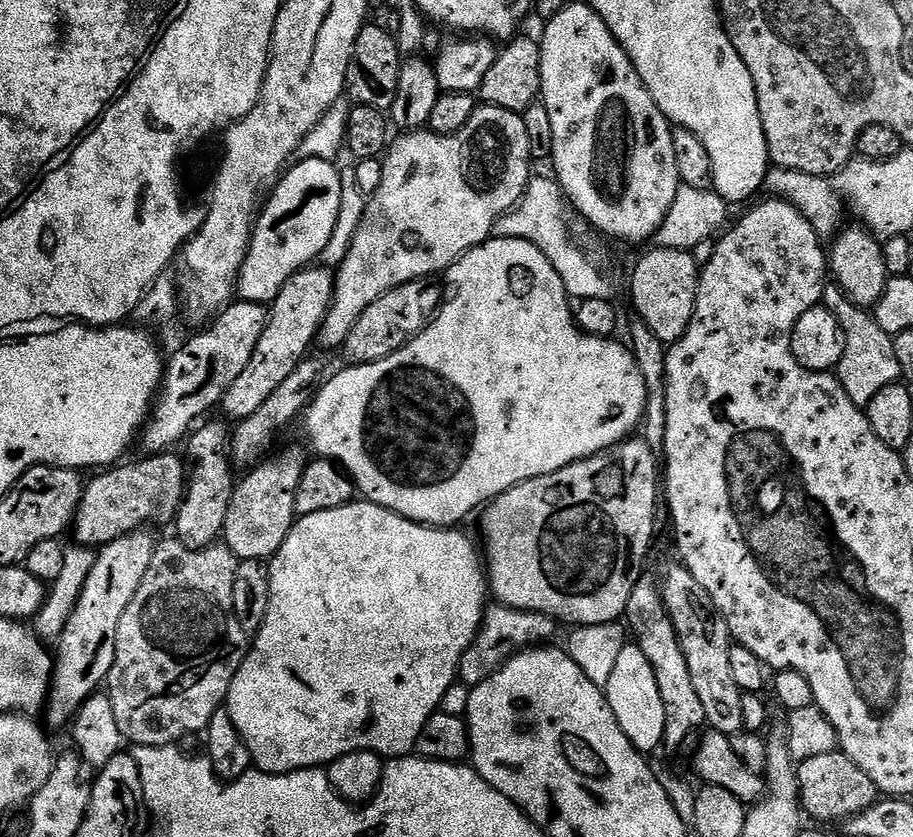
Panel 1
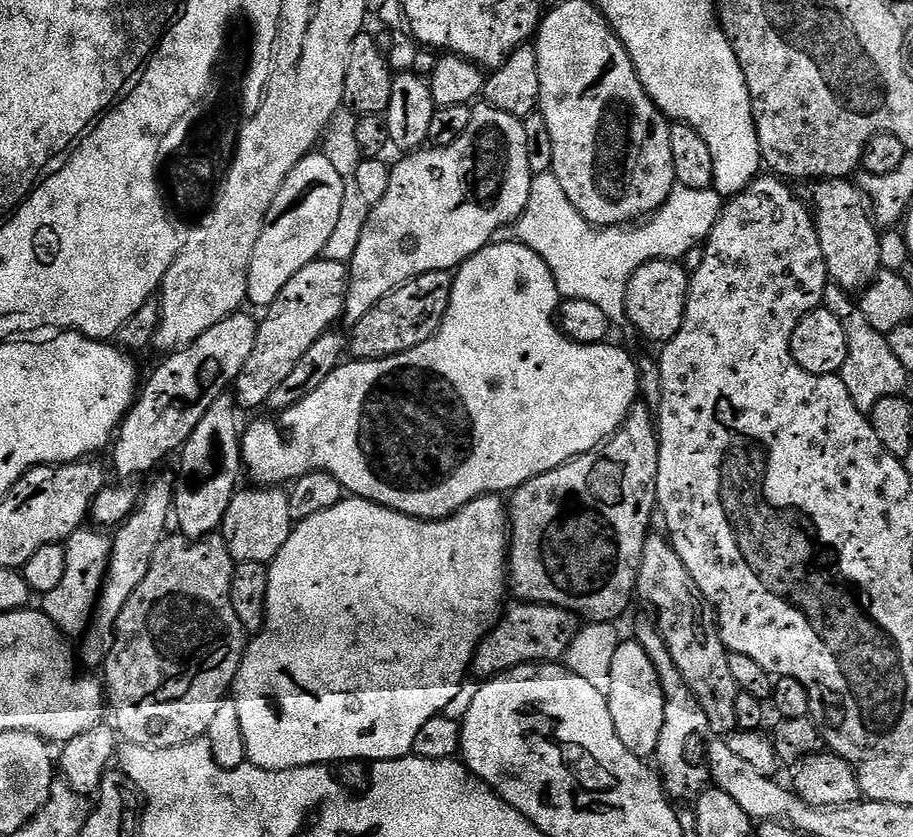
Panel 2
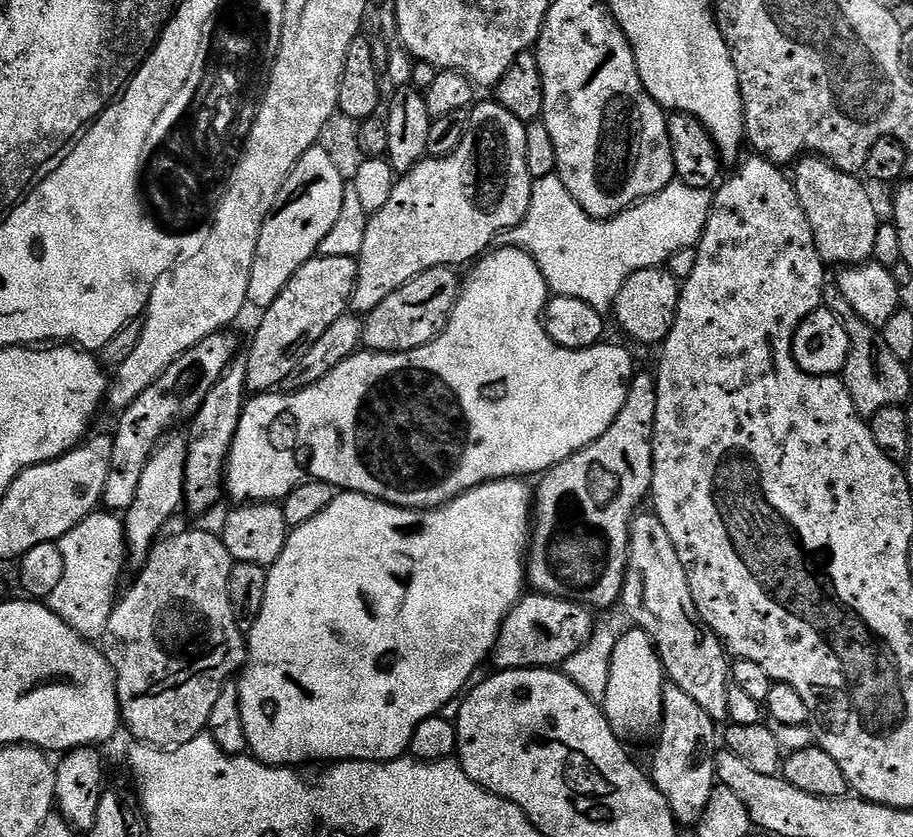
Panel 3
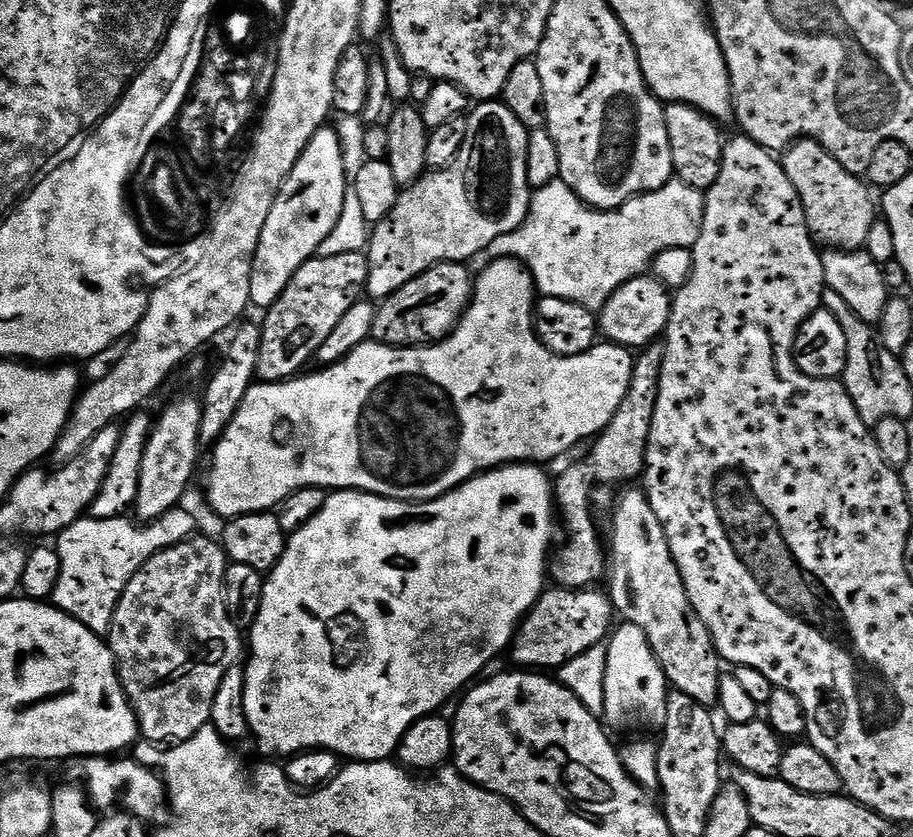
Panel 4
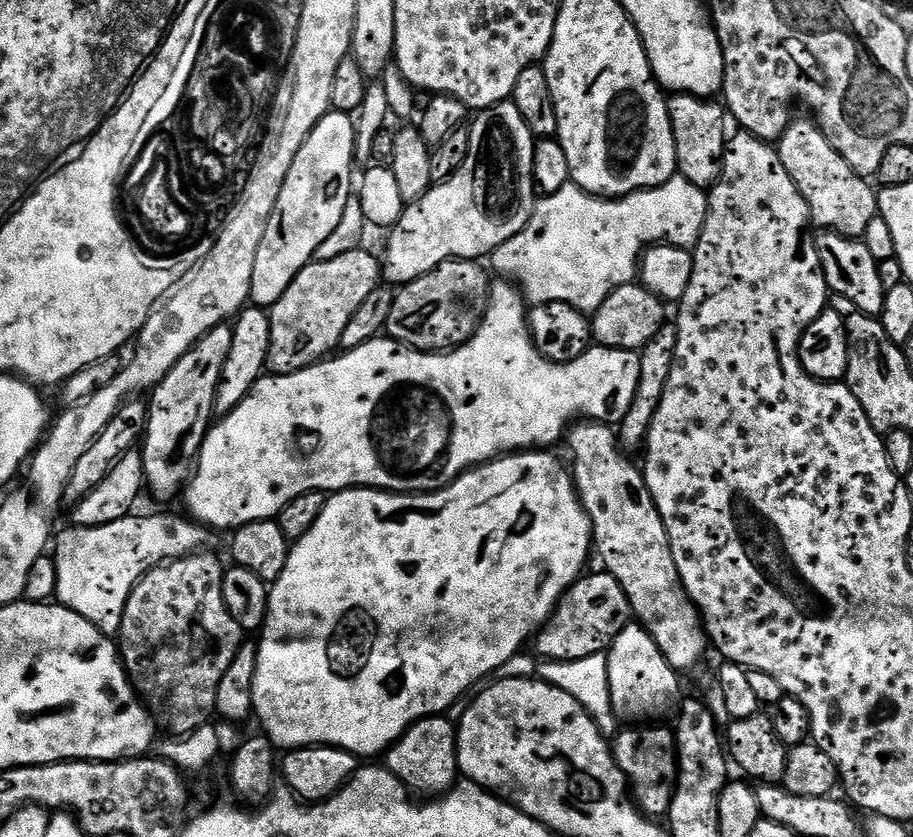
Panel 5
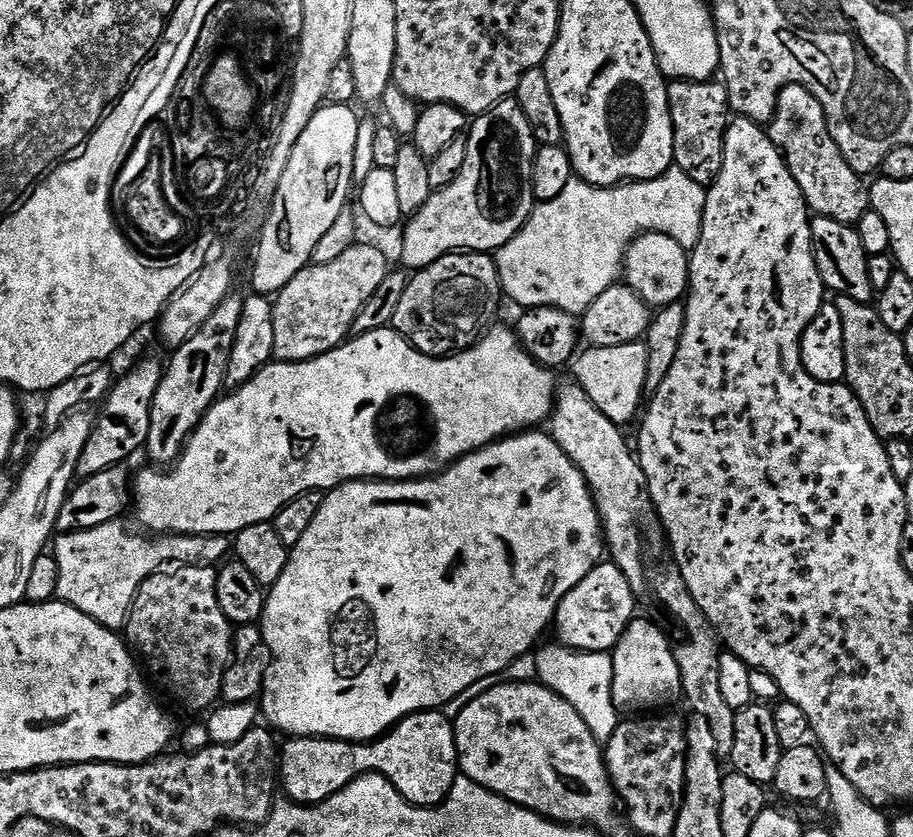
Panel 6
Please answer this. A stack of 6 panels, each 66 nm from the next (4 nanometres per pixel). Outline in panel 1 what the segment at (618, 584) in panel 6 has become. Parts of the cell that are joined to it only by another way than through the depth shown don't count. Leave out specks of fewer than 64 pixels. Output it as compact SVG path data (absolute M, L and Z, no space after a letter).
M499 602L489 603L484 609L484 620L480 623L474 642L468 647L466 654L462 654L458 673L459 683L464 683L465 689L468 690L476 688L482 682L486 682L486 678L495 674L517 652L555 641L552 639L556 636L556 628L558 629L557 621L546 614L514 610Z

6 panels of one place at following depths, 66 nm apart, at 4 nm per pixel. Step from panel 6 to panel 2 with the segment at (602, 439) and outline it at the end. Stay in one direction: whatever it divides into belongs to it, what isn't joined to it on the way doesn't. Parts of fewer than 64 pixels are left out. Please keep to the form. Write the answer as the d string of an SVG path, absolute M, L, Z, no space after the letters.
M649 535L642 546L638 596L656 607L654 623L670 650L670 658L674 658L674 666L678 666L678 674L682 674L694 698L698 698L702 710L706 710L708 732L713 737L726 738L737 731L740 693L730 675L729 651L724 647L720 625L712 609L701 596L694 578L690 578L690 570L682 566L682 558L678 558L671 543L663 535L660 536Z

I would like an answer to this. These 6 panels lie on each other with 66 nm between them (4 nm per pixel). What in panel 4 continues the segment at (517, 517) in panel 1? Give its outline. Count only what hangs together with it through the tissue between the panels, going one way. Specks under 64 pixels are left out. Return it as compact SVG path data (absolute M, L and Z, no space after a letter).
M653 342L639 349L632 362L630 390L622 398L622 406L614 418L595 437L588 457L581 464L572 464L554 484L554 503L558 509L562 528L568 531L568 541L555 549L550 560L550 576L562 588L590 588L599 585L606 576L606 548L600 545L596 533L596 520L592 517L592 491L595 488L612 488L615 484L627 485L641 475L650 438L650 426L654 422L654 406L658 402L658 382L662 378L664 361L663 343Z

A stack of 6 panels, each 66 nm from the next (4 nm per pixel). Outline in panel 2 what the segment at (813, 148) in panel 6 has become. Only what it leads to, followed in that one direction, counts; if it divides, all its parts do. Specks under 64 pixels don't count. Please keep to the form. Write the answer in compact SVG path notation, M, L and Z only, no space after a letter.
M851 179L821 180L813 188L816 189L812 192L810 204L814 209L816 233L822 246L828 279L843 292L859 294L882 271L878 258L881 233L874 223L869 201L864 191Z

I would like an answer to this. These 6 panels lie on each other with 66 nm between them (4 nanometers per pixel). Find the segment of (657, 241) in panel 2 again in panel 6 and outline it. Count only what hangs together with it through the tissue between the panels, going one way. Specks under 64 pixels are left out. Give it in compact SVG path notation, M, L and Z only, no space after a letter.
M675 166L669 168L668 171L653 180L638 180L627 184L618 184L615 188L599 188L593 184L587 184L582 179L573 178L566 185L566 190L562 190L562 194L558 194L558 198L539 201L533 207L530 218L522 226L522 230L518 230L518 234L514 238L510 238L510 242L506 242L501 248L496 249L494 259L496 269L500 275L500 287L503 295L507 299L509 296L514 303L521 304L519 307L524 310L530 308L557 308L558 310L566 310L572 316L579 317L590 306L590 302L594 302L594 298L598 298L598 294L606 294L606 290L610 290L613 284L617 283L618 266L623 265L624 254L637 236L645 232L657 232L658 234L666 234L670 238L674 238L674 242L678 242L684 248L689 250L695 248L698 238L702 234L704 207L706 206L707 197L705 185L694 182L694 178L690 178L681 168Z

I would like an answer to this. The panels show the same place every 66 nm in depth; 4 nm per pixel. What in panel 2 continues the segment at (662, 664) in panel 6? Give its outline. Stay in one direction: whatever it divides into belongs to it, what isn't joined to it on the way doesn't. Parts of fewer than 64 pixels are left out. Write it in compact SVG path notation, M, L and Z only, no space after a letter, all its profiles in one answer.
M625 639L614 653L614 662L610 665L610 686L607 690L610 718L614 718L614 730L622 738L622 746L630 754L641 758L656 755L658 737L662 734L662 718L666 714L662 686L654 662L650 662L646 650L635 639Z

